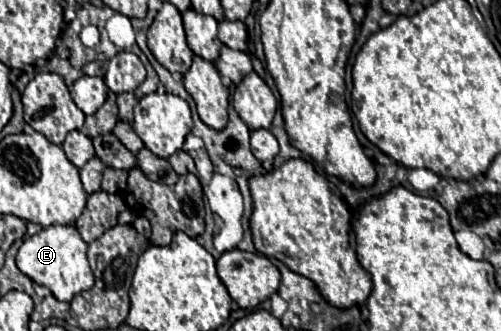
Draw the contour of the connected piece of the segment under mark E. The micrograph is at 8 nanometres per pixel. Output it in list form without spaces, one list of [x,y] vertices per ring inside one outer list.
[[[48,226],[24,240],[16,254],[16,266],[36,284],[50,288],[58,300],[70,302],[76,294],[94,286],[94,274],[88,266],[86,250],[88,244],[82,240],[74,226]]]

